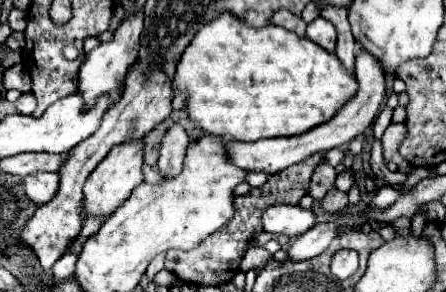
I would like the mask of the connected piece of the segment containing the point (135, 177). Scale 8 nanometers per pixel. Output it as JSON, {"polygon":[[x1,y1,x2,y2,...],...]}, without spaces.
{"polygon":[[142,140,118,144,110,150,106,160,102,160,96,170,88,176,84,184,84,200,82,200,82,218,106,218,110,216,128,196,130,192,142,184]]}

